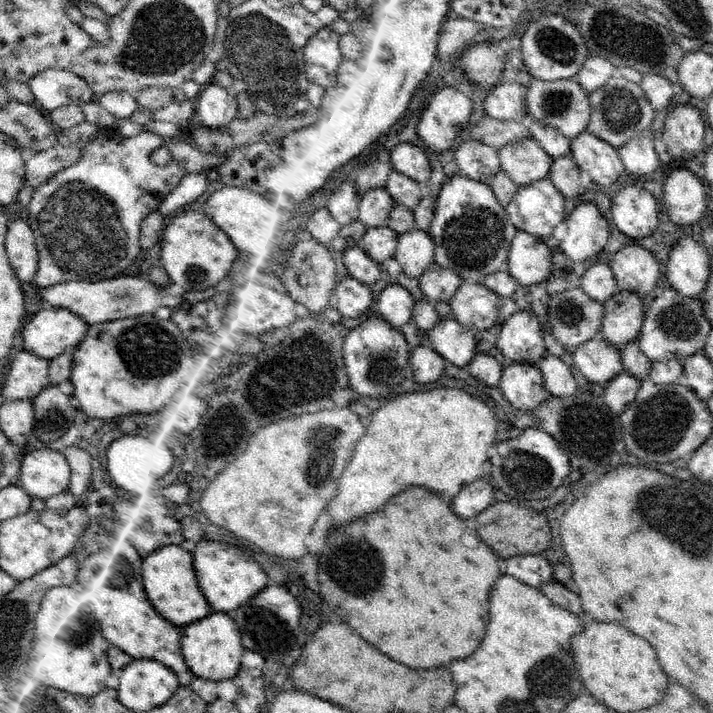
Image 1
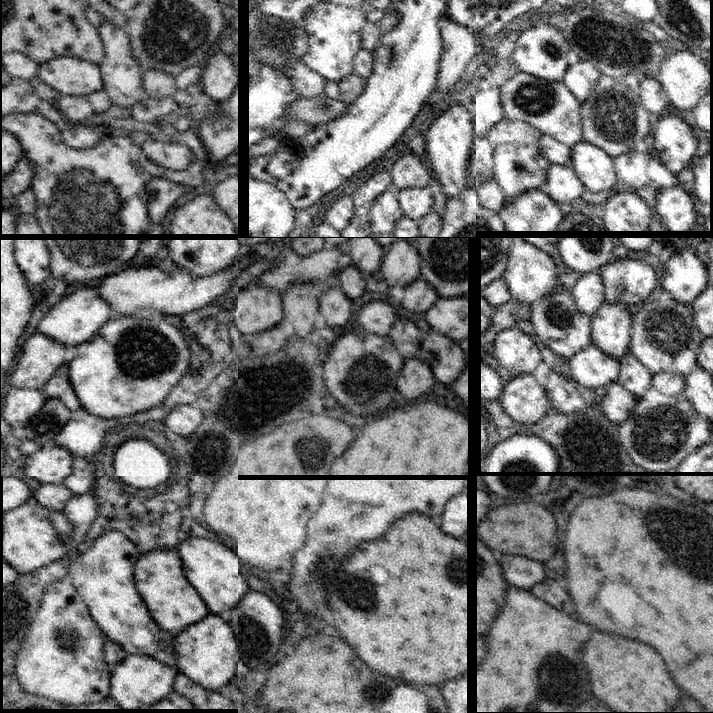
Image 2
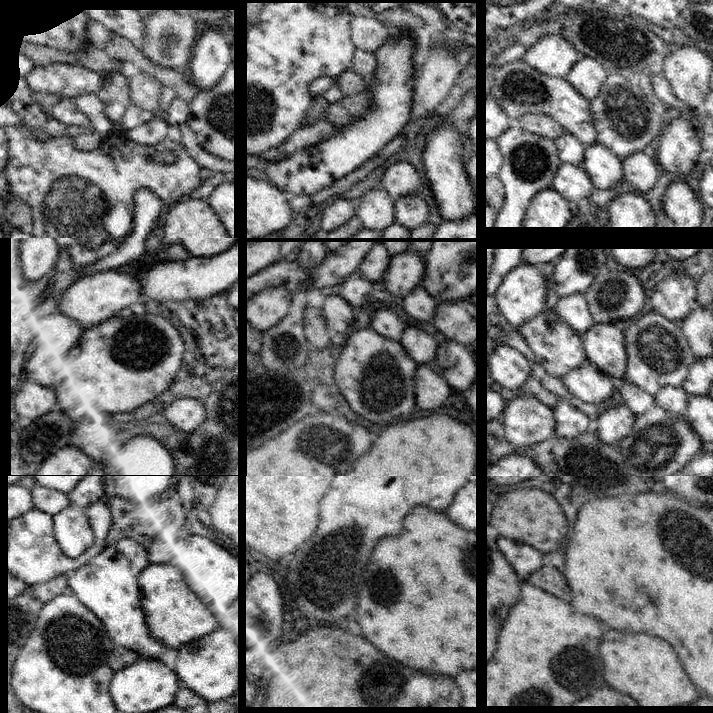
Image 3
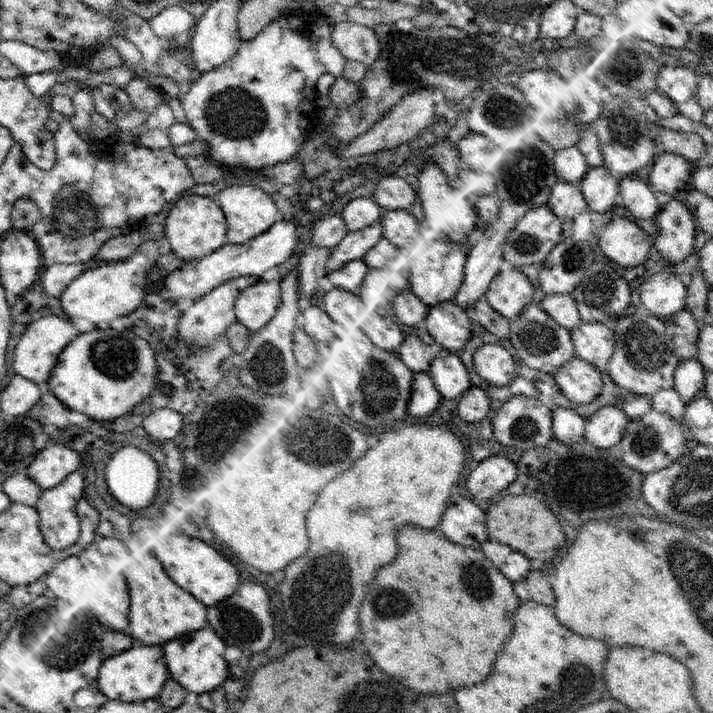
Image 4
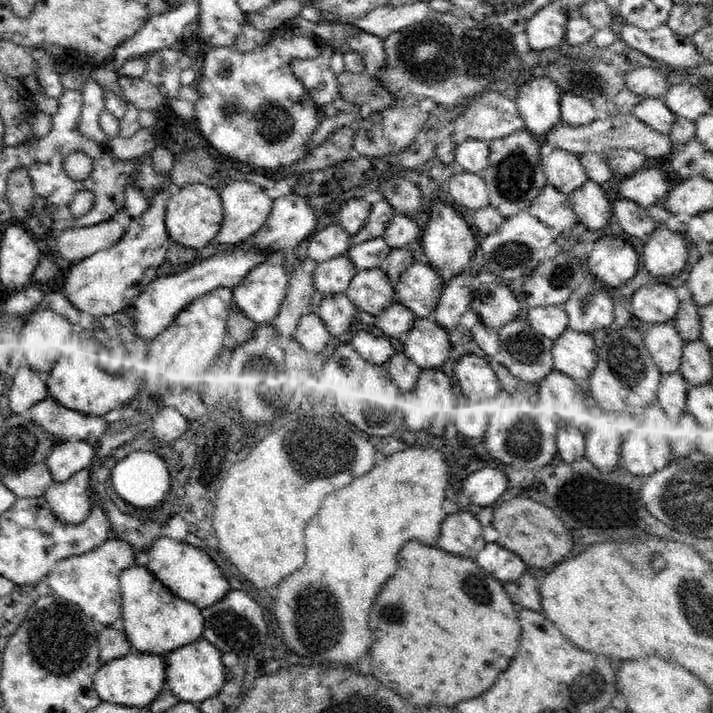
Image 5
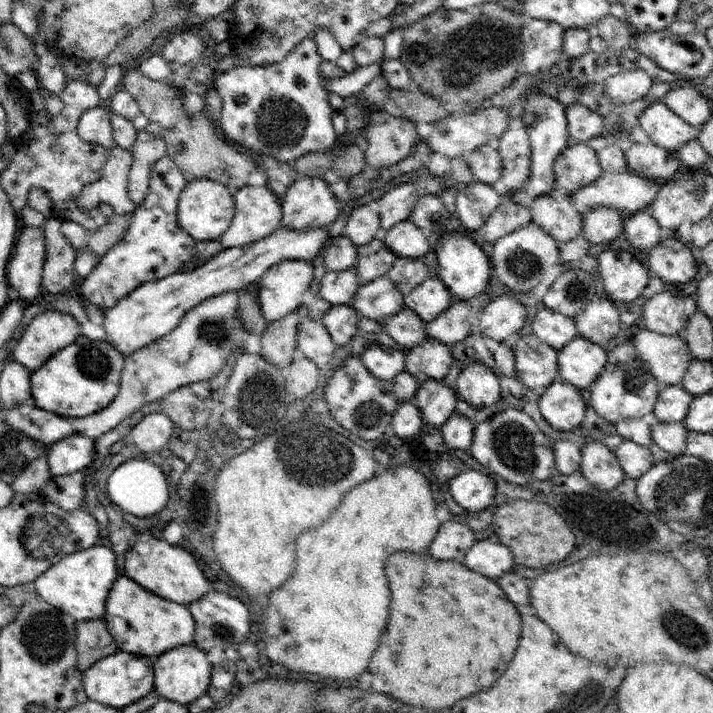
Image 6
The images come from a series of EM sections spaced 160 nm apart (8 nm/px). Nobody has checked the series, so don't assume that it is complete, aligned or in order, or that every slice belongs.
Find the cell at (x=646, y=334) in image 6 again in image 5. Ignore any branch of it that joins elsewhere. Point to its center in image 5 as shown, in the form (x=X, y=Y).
(x=667, y=345)

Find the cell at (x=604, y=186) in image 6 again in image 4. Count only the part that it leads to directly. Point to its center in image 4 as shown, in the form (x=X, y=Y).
(x=671, y=174)

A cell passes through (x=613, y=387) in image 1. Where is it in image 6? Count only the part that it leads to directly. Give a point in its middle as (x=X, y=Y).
(x=600, y=465)

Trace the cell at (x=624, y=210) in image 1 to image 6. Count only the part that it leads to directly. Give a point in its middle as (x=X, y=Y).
(x=625, y=278)

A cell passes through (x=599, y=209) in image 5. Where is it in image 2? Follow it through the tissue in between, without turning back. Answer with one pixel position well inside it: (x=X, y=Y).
(x=596, y=168)

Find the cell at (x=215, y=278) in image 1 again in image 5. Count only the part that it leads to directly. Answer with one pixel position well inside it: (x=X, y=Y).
(x=194, y=215)

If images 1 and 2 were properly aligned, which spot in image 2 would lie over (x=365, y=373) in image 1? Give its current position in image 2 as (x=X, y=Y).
(x=354, y=378)

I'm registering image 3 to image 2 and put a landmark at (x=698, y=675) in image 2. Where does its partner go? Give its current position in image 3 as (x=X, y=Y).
(x=704, y=664)

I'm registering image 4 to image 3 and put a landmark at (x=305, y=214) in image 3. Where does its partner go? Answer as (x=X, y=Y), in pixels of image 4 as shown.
(x=295, y=221)

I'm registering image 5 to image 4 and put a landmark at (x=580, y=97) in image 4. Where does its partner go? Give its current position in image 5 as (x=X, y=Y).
(x=571, y=102)

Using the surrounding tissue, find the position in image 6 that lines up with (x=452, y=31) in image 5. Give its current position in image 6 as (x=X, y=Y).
(x=458, y=32)

